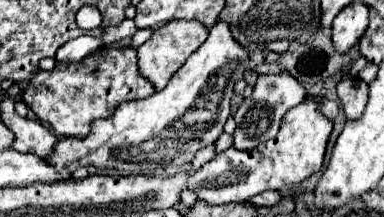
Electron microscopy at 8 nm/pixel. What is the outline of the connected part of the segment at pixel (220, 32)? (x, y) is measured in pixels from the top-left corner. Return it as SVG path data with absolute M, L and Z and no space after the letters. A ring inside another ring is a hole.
M217 20L217 24L209 30L207 40L187 58L185 66L177 70L177 74L163 90L143 100L119 104L111 118L97 120L91 134L81 140L61 138L47 162L57 166L57 170L67 166L71 172L75 172L81 166L93 164L129 174L149 174L159 178L187 170L191 168L195 152L215 142L223 132L225 120L229 116L233 86L249 68L251 56L233 38L229 22ZM189 110L193 110L195 122L181 124L181 118Z

